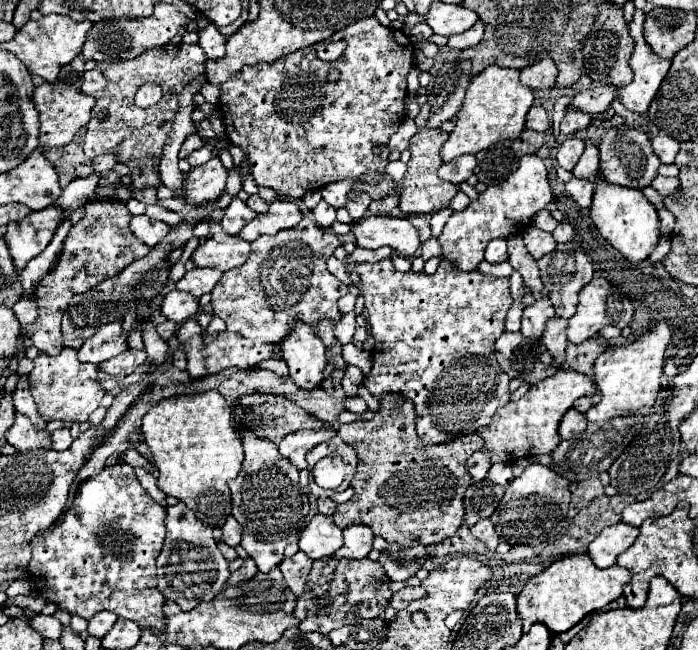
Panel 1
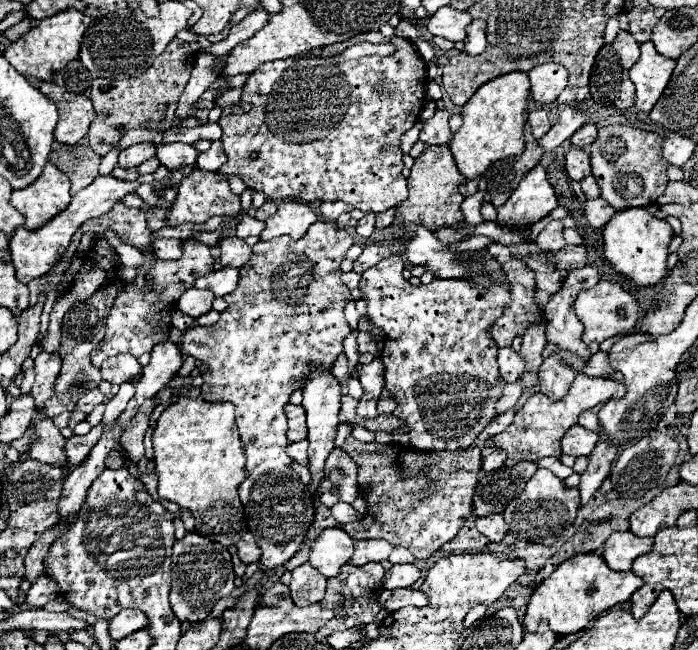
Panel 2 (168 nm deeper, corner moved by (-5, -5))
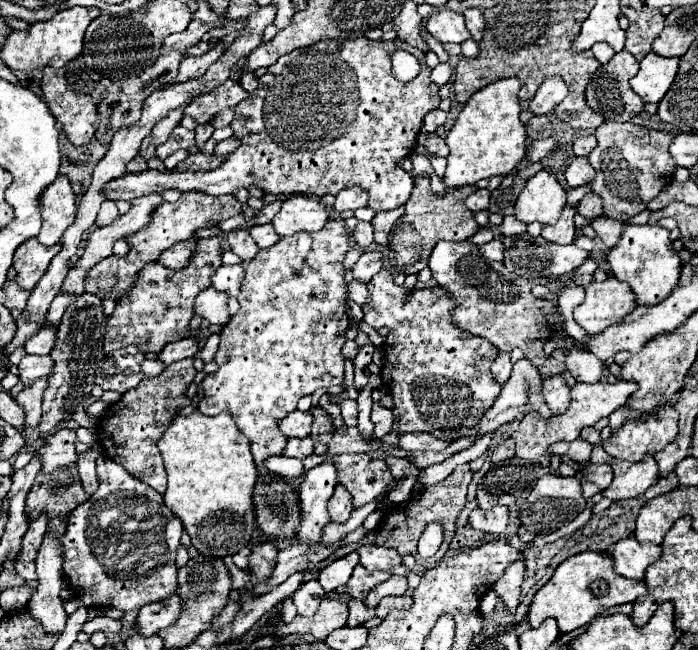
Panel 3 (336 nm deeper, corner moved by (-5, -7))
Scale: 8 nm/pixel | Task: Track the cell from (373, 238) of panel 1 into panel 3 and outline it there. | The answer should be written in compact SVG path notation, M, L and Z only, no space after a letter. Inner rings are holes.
M470 240L438 242L430 256L430 270L432 270L432 276L438 282L438 286L444 288L456 300L456 308L452 308L452 320L460 330L466 330L466 332L472 332L474 336L490 340L500 352L512 352L514 348L520 348L528 360L534 360L536 366L544 364L544 360L546 360L544 344L552 338L556 328L564 326L564 316L556 312L556 302L542 300L532 294L532 286L548 284L546 278L528 280L528 278L516 276L516 274L508 272L502 262L484 260L484 256L480 256L480 252L478 252L478 246Z

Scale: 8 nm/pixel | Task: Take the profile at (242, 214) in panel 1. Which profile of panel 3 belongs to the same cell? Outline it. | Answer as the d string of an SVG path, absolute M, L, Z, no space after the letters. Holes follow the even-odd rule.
M264 224L264 226L252 226L250 228L250 234L252 238L256 240L256 244L260 248L270 248L272 244L276 244L280 240L280 236L276 234L274 226L272 224Z

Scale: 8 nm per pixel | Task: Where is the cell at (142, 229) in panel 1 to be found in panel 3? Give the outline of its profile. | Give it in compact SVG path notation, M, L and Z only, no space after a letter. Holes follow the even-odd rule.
M192 238L192 240L184 240L184 242L176 242L172 248L164 250L162 256L160 256L160 264L166 266L166 268L172 268L172 270L182 270L190 264L192 256L194 256L194 250L196 250L196 242L198 238Z

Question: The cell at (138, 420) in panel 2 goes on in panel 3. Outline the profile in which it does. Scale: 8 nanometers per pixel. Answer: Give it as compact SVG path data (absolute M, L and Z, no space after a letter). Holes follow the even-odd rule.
M192 358L174 362L166 366L160 376L150 376L140 382L138 388L134 388L132 392L122 394L122 398L112 404L96 422L96 442L106 452L106 456L110 456L114 462L124 466L128 474L152 486L160 494L164 494L166 490L160 490L164 466L156 442L160 440L168 424L178 416L178 412L192 402L186 390L194 382L194 376L196 370L192 366Z

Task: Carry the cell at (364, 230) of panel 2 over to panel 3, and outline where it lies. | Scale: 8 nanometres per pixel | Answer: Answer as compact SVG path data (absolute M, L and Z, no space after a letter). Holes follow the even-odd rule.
M358 222L352 236L354 236L354 242L360 246L360 250L368 250L368 246L374 242L372 224L370 222Z

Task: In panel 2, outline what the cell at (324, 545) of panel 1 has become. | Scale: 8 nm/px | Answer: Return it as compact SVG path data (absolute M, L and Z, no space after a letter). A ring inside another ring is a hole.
M342 528L322 530L310 544L310 564L326 578L336 576L340 566L346 564L354 552L354 540Z

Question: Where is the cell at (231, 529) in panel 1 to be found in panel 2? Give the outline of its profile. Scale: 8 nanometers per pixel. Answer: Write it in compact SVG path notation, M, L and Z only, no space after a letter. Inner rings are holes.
M246 532L246 534L238 540L236 548L238 548L238 556L240 556L240 560L242 560L244 564L258 562L258 558L260 558L260 548L258 548L258 544L254 542L254 536L252 536L250 532Z

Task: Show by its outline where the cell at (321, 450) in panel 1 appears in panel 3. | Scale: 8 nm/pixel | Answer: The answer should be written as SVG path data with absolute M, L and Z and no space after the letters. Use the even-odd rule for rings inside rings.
M338 486L334 490L334 496L330 498L328 502L328 512L330 512L330 518L332 522L348 522L348 516L352 512L352 498L348 494L348 490L344 490L342 486Z

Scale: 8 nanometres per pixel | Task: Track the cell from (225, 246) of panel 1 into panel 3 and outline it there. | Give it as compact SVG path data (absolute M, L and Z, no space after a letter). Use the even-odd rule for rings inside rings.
M232 230L228 236L226 236L226 240L230 242L230 246L232 246L232 252L234 254L238 254L242 260L252 260L256 254L258 254L258 246L256 246L256 242L252 240L252 236L250 236L250 232L248 230Z

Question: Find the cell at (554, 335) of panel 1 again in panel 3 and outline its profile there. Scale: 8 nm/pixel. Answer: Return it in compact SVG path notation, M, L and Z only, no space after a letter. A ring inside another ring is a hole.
M550 376L544 380L542 384L542 394L544 394L544 400L550 408L550 412L556 416L556 414L564 414L568 410L568 404L570 404L570 388L566 386L564 378L562 376Z

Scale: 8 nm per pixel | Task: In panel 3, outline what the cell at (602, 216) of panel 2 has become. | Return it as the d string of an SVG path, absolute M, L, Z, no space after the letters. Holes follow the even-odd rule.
M600 216L596 220L592 220L592 228L596 230L598 238L608 246L614 248L622 236L622 222L620 220L608 220L606 216Z

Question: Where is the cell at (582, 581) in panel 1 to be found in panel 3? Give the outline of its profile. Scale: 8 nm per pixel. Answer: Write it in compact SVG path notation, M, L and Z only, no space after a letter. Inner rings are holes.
M582 552L566 558L556 570L554 576L548 580L546 586L542 586L536 596L532 598L530 612L528 612L528 624L532 628L540 626L546 618L556 618L560 632L572 632L584 624L588 624L594 616L602 614L604 610L634 602L636 598L644 596L646 584L642 580L630 580L624 576L618 576L614 570L614 562L610 554L596 554L596 552Z

